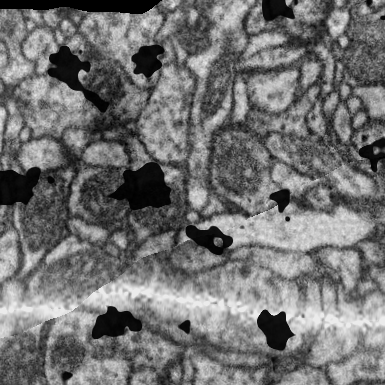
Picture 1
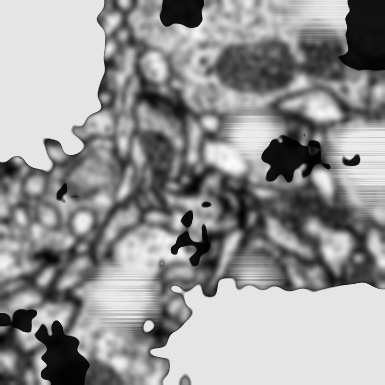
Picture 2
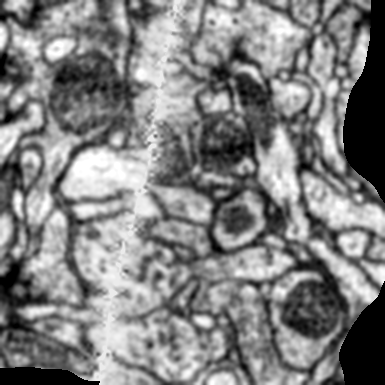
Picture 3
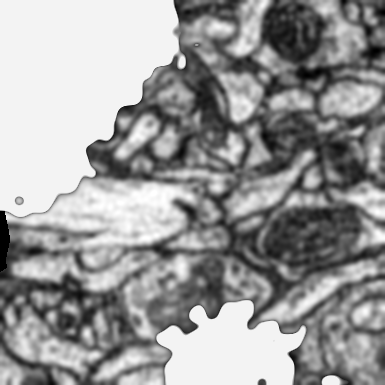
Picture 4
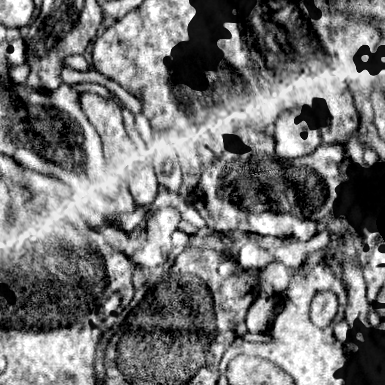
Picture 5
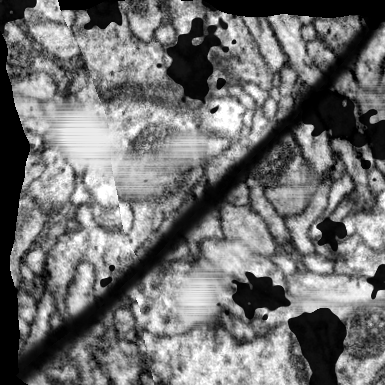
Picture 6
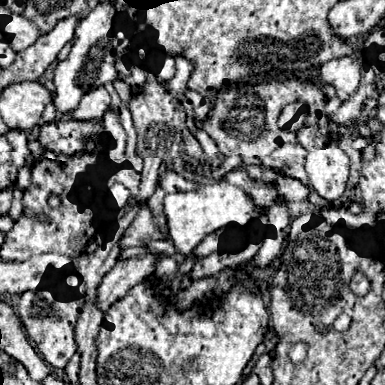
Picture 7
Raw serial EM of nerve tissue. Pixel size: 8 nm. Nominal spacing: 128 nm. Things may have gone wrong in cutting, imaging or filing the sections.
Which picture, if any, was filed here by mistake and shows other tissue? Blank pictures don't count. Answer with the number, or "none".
5

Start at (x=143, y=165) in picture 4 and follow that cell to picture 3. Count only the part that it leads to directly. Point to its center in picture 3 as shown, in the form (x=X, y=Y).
(x=29, y=159)

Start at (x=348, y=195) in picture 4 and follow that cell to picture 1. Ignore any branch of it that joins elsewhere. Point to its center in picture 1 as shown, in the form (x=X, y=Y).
(x=2, y=259)

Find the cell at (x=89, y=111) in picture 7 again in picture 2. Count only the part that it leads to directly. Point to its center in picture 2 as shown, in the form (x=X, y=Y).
(x=98, y=122)

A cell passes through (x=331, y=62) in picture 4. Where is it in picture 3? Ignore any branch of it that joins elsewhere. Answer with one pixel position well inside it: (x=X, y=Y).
(x=264, y=36)

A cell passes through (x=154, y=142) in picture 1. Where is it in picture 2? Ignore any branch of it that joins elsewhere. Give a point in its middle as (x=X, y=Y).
(x=153, y=65)

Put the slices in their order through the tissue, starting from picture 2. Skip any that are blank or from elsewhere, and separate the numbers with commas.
2, 7, 6, 3, 1, 4

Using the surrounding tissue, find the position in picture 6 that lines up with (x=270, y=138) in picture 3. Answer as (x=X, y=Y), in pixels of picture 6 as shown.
(x=316, y=158)

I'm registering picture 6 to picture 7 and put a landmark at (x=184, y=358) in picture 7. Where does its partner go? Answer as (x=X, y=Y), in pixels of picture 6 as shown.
(x=225, y=376)

